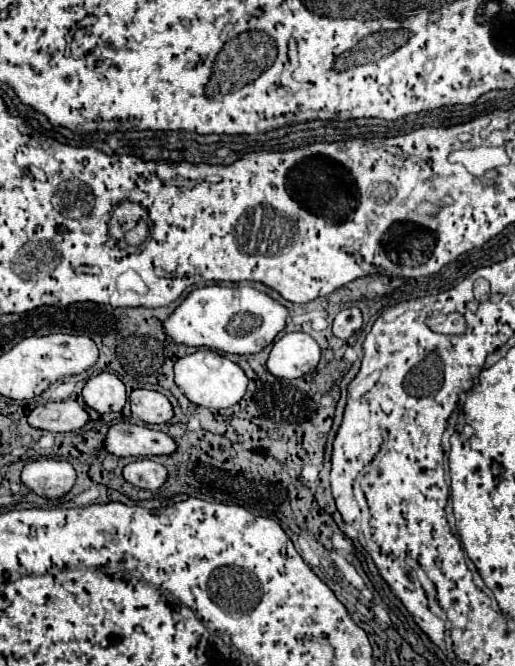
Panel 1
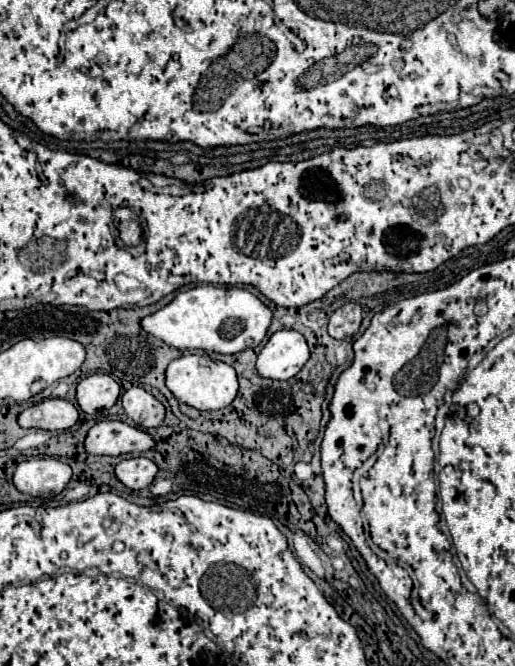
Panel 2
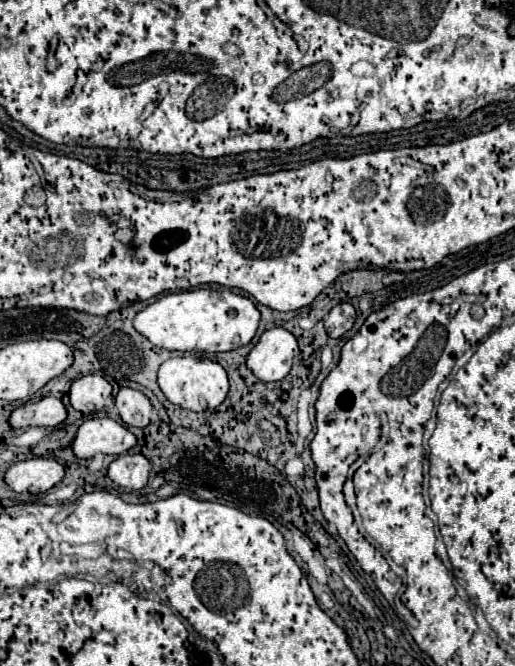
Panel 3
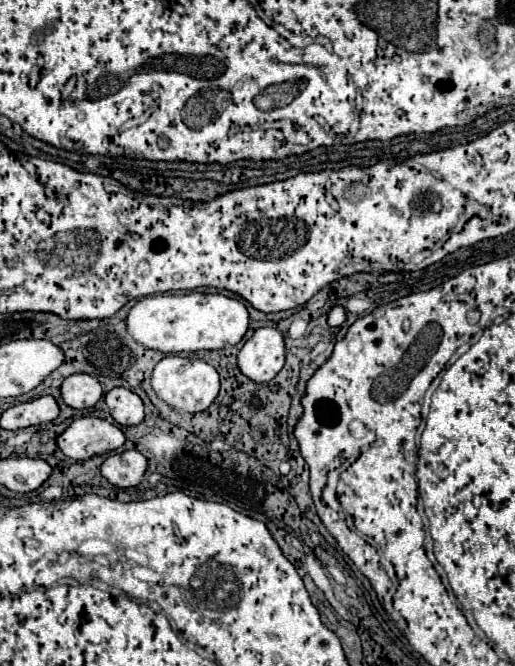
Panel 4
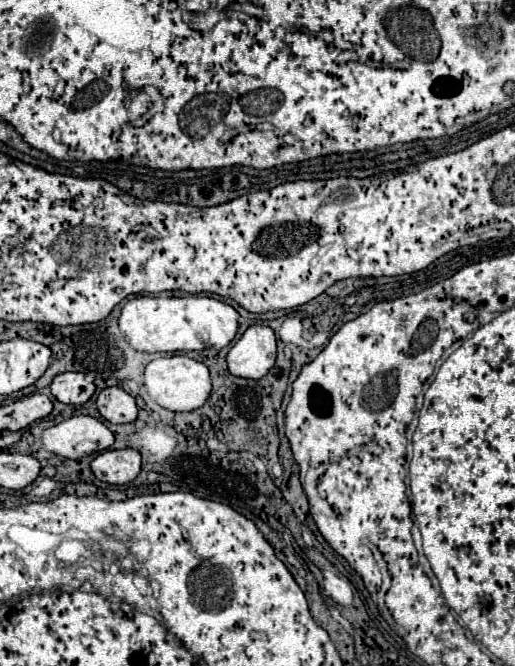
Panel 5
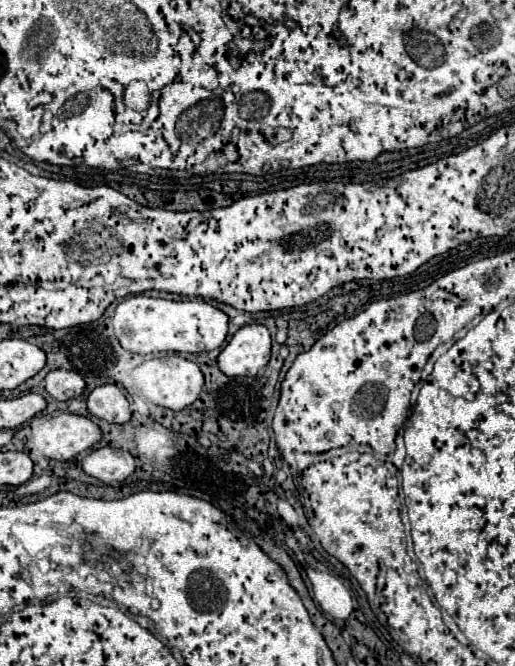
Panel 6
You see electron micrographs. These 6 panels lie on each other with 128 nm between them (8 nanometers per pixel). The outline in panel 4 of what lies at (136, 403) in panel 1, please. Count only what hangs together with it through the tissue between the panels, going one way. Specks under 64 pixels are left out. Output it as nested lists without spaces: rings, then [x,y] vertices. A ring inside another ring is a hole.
[[[112,388],[106,396],[112,418],[122,426],[136,426],[144,420],[144,402],[128,388]]]

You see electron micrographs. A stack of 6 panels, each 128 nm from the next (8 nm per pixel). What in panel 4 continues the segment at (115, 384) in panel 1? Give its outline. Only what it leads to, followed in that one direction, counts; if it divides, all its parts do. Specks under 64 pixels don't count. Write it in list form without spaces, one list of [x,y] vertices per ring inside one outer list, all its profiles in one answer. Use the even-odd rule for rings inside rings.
[[[90,374],[68,376],[64,380],[60,392],[62,392],[62,400],[76,410],[88,410],[88,408],[96,406],[96,402],[104,396],[100,382]]]

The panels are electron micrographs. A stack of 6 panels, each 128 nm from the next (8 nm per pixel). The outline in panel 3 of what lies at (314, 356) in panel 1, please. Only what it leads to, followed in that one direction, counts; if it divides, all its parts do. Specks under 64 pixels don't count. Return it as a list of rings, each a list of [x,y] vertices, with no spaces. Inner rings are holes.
[[[270,328],[250,350],[246,364],[262,382],[278,382],[290,374],[298,354],[298,340],[292,332],[284,328]]]

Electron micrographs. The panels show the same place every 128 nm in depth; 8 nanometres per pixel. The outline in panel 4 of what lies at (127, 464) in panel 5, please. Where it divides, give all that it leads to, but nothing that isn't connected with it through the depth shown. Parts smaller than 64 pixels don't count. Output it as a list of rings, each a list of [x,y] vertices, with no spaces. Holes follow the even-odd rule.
[[[126,450],[110,456],[102,466],[102,476],[120,488],[134,488],[142,482],[142,476],[148,468],[146,458],[136,450]]]

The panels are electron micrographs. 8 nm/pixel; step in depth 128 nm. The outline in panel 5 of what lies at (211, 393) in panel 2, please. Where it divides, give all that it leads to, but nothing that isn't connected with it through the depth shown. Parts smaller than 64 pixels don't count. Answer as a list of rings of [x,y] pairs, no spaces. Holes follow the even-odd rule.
[[[162,356],[152,360],[144,370],[144,386],[154,402],[172,412],[192,412],[202,408],[212,392],[212,378],[206,364],[188,356]]]

